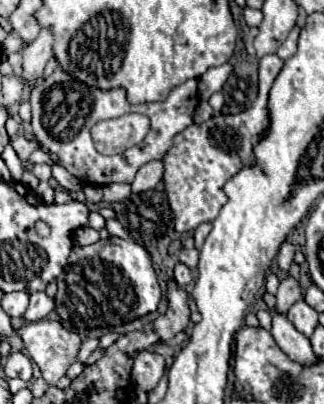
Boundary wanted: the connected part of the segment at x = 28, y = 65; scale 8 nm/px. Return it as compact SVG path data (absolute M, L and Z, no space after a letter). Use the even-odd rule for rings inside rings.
M43 27L39 37L31 41L23 51L23 79L29 81L29 85L35 85L37 79L43 77L43 69L47 61L53 57L53 31L49 27Z

